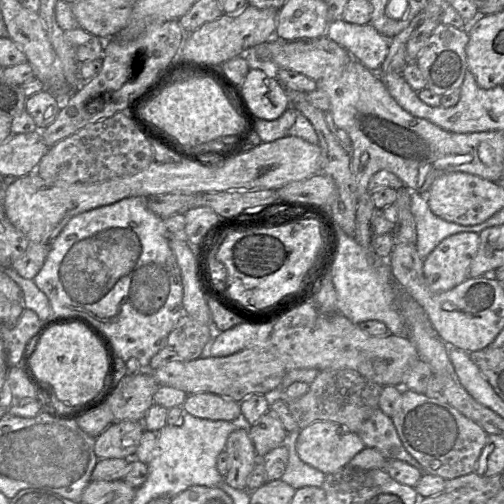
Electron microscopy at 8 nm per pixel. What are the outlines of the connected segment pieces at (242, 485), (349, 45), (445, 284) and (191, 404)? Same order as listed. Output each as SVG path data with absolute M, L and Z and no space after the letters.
M237 428L226 442L225 452L229 456L229 470L224 481L232 488L246 490L248 477L257 456L246 428Z
M338 19L329 23L326 36L374 73L379 71L389 52L390 39L380 34L370 22L359 25Z
M457 233L442 240L423 260L423 275L430 290L448 291L469 278L479 234Z
M211 393L187 395L182 408L203 419L234 421L242 418L239 402Z

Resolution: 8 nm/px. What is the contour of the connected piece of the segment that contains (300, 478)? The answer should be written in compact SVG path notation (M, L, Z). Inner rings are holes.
M301 429L288 432L284 445L288 449L288 463L280 478L294 489L306 486L322 487L326 474L303 462L296 451L296 440Z

